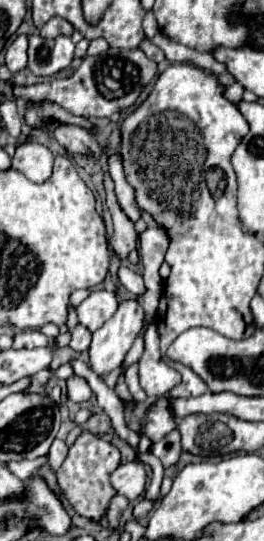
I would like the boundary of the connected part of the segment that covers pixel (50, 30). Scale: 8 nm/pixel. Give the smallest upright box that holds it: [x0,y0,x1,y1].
[40,17,74,39]

